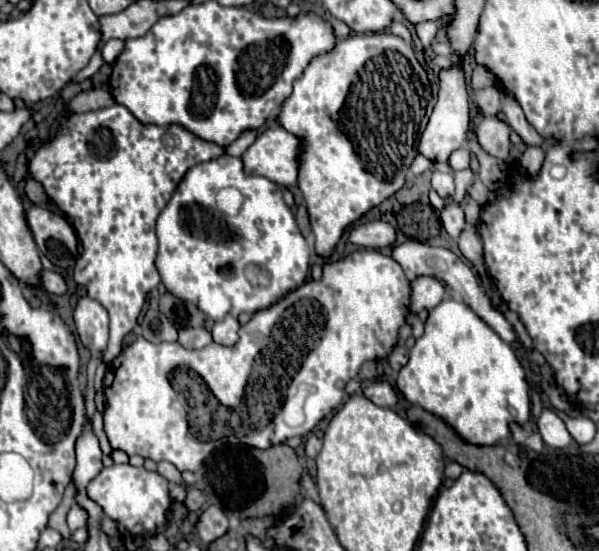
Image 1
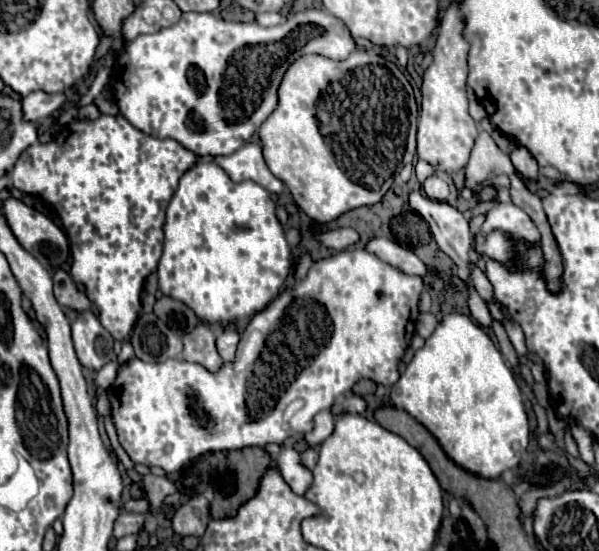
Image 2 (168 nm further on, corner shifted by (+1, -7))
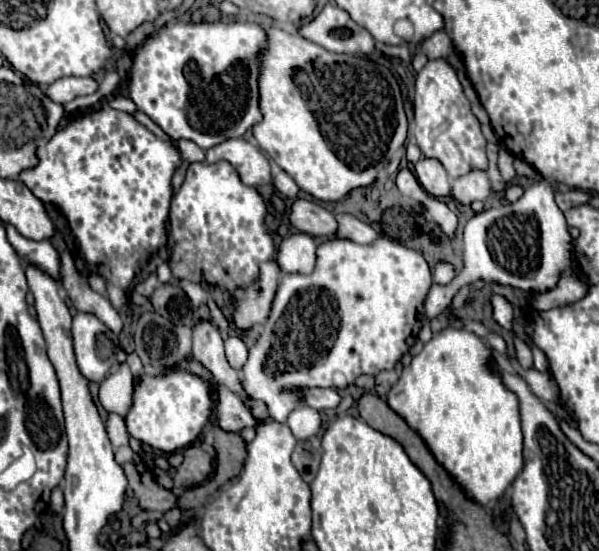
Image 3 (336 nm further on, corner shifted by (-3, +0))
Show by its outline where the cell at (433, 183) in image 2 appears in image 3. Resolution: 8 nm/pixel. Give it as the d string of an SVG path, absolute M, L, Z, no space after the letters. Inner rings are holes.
M422 158L416 164L416 176L428 194L436 198L446 198L450 194L450 178L438 160Z

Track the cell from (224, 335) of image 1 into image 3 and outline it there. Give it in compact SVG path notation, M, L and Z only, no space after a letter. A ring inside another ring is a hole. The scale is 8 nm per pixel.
M228 336L224 340L224 348L226 348L226 358L228 358L230 366L240 370L248 358L248 350L246 350L244 340L240 336Z

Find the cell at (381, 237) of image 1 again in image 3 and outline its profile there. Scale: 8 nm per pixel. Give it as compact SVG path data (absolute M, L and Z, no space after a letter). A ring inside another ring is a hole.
M296 200L292 204L290 222L300 232L306 232L310 236L336 236L338 234L338 222L334 214L310 200Z

